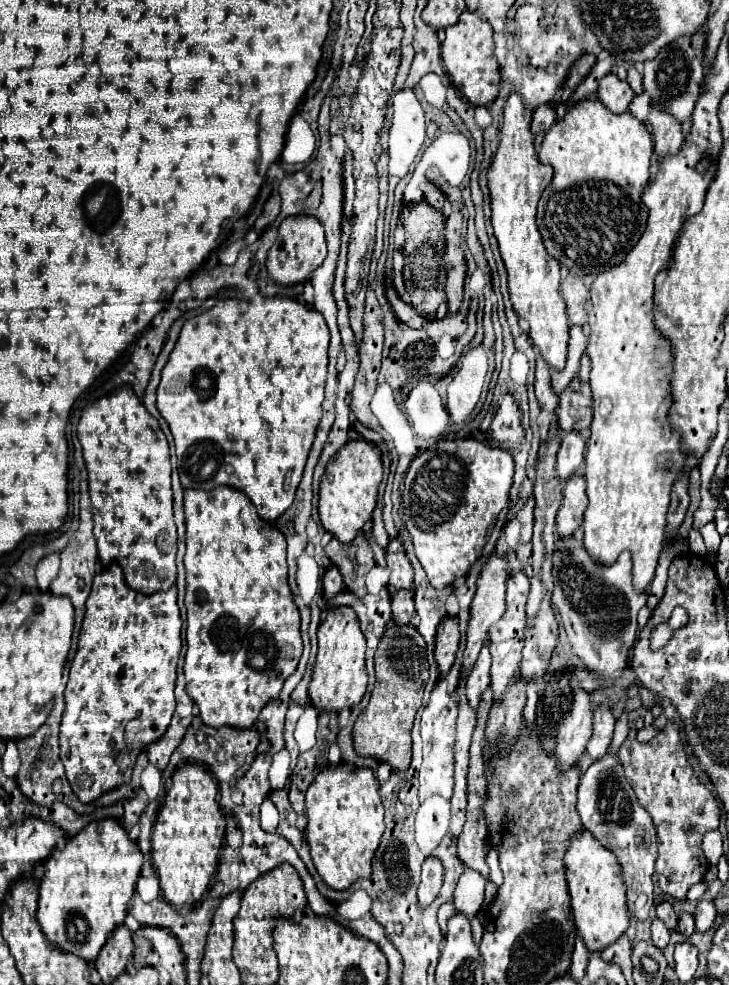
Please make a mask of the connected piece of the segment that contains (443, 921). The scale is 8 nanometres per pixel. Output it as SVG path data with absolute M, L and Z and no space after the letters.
M452 902L442 904L442 906L438 908L438 922L440 922L440 928L442 928L442 930L446 930L446 924L448 924L448 920L450 920L454 914L456 914L456 908L454 908Z

